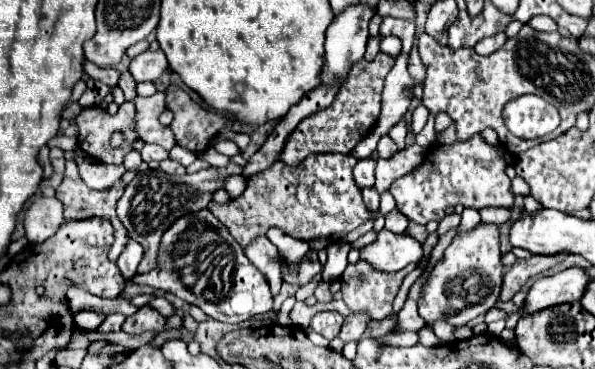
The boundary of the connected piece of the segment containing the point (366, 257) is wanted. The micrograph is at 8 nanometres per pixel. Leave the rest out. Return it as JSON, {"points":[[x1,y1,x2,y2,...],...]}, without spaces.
{"points":[[382,229,374,243,360,249,360,259,372,269,392,273,410,263,418,263,422,259,422,245,410,235,396,235]]}

